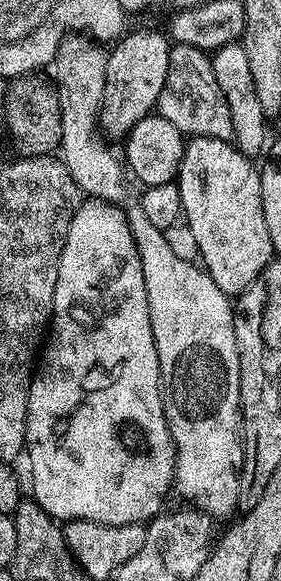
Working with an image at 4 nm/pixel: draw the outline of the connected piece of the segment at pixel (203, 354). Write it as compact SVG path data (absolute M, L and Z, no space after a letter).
M73 39L63 43L56 58L49 62L47 75L50 75L48 78L56 90L61 110L59 158L71 173L75 185L89 199L101 199L104 203L123 209L137 246L139 261L143 265L143 281L147 285L151 333L155 337L155 349L159 353L161 396L169 432L173 437L173 443L177 446L176 490L179 489L189 498L197 500L191 501L197 502L201 509L211 513L212 516L227 515L231 511L238 510L241 467L245 464L241 398L239 397L239 349L235 345L233 324L235 307L230 296L225 295L223 289L215 285L215 281L211 281L208 271L202 269L196 262L193 264L191 260L184 259L169 244L170 236L166 232L155 229L155 225L151 225L151 220L143 214L140 198L135 191L133 195L132 189L129 188L130 180L127 178L126 168L118 152L116 155L104 143L106 140L99 130L99 120L108 60L109 56L104 46L96 45L91 41Z

